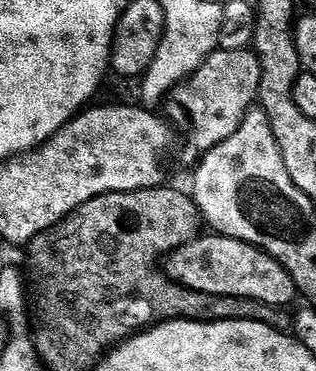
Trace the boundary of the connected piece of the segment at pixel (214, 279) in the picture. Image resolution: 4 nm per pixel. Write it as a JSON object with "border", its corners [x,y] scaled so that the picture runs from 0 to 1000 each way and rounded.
{"border":[[[674,623],[649,633],[627,633],[614,647],[573,663],[566,671],[541,671],[522,685],[525,736],[541,760],[560,763],[585,779],[608,779],[633,790],[677,792],[706,806],[775,806],[782,814],[826,817],[842,827],[861,822],[905,822],[937,801],[937,757],[924,739],[889,714],[861,685],[839,671],[816,668],[797,650],[766,650],[756,642],[709,639]]]}

